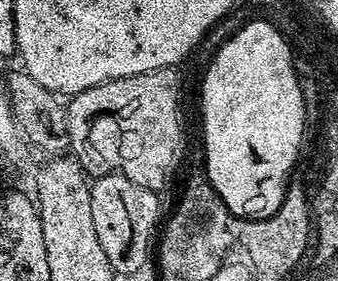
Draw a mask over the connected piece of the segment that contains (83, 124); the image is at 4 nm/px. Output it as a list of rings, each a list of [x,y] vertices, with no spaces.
[[[177,67],[161,68],[128,78],[105,80],[100,86],[78,92],[65,105],[69,151],[90,174],[117,174],[156,193],[173,178],[182,164],[186,136],[182,133],[182,108],[178,105]]]

